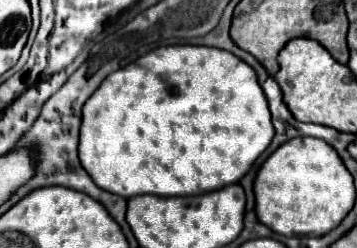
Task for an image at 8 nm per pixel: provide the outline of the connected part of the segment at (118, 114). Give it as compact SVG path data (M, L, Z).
M175 44L175 46L159 46L137 60L129 62L127 66L119 68L115 74L109 74L101 86L91 94L91 98L83 106L83 120L81 120L81 138L79 138L79 160L81 166L87 170L87 174L93 178L93 182L109 190L113 194L119 194L123 198L131 198L137 194L155 194L155 196L189 196L189 194L205 194L219 190L229 184L237 184L253 166L257 156L271 144L273 140L273 124L271 124L271 112L267 106L267 98L257 82L255 72L251 66L247 66L241 58L235 58L235 54L227 54L219 48L207 48L207 46L191 46L191 44Z

